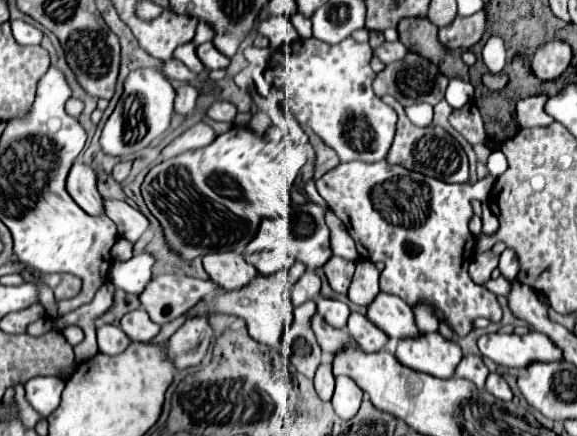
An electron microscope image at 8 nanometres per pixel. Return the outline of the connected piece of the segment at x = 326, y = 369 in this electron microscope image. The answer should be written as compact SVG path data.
M324 356L316 376L314 376L316 392L322 400L330 402L334 396L334 374L332 374L332 356Z

